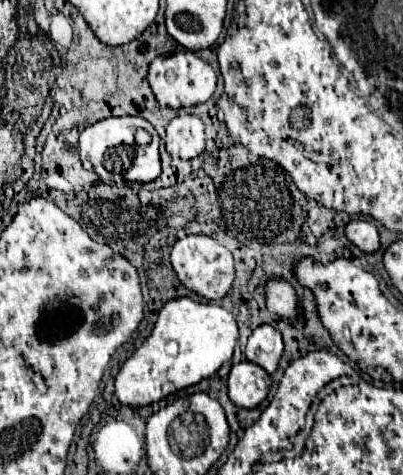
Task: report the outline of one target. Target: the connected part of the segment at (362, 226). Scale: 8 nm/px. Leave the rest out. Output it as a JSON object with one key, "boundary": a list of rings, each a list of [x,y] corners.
{"boundary":[[[353,220],[347,224],[345,228],[347,238],[363,252],[377,252],[379,250],[379,232],[375,228],[375,224],[367,222],[367,220]]]}

